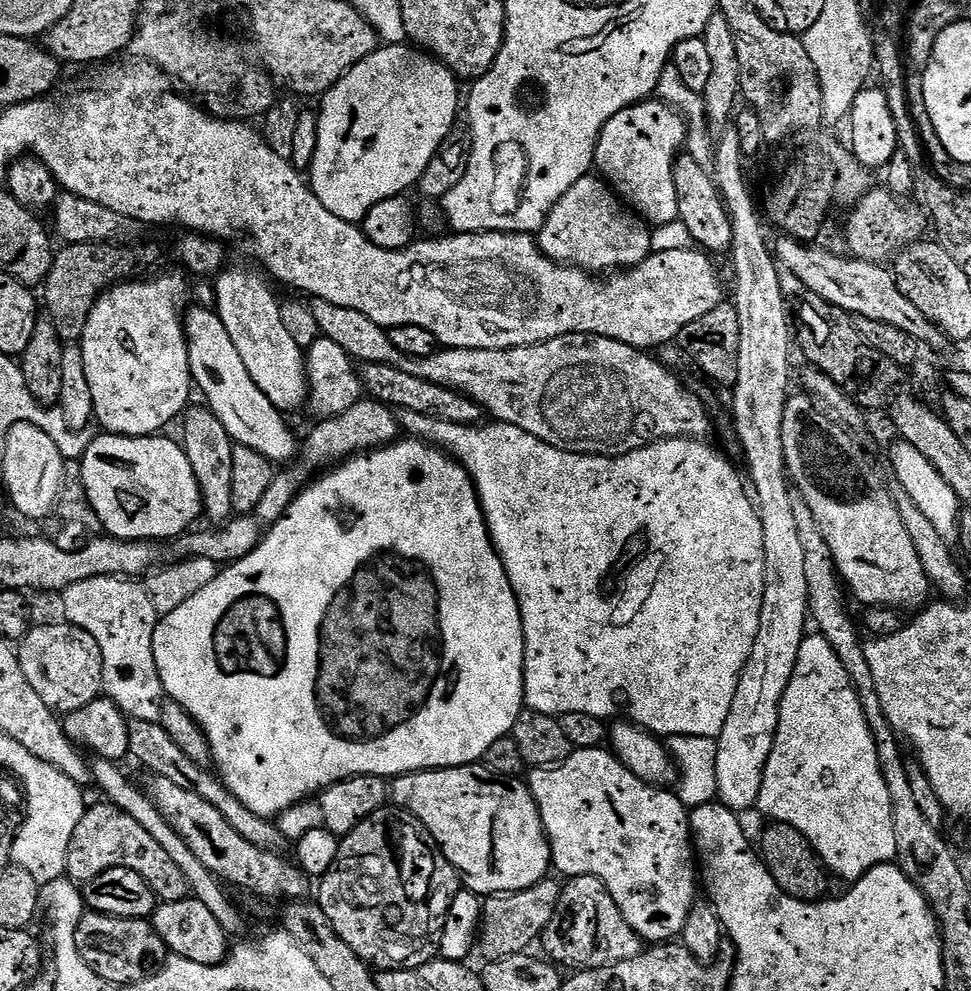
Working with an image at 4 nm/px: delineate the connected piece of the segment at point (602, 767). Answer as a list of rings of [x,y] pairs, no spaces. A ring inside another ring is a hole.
[[[604,746],[577,748],[570,758],[566,758],[564,764],[559,764],[556,768],[531,769],[527,773],[526,783],[532,792],[532,797],[536,799],[536,805],[544,823],[544,833],[548,836],[548,845],[552,851],[552,868],[555,871],[560,871],[564,878],[593,876],[601,880],[606,886],[610,898],[614,898],[618,910],[622,912],[622,918],[626,918],[626,922],[630,922],[630,926],[640,936],[641,941],[652,946],[675,941],[684,929],[686,914],[698,900],[698,896],[696,896],[696,888],[698,892],[698,864],[694,859],[694,837],[690,827],[690,812],[681,802],[677,793],[672,790],[667,792],[669,790],[667,787],[647,784],[645,780],[639,780],[632,772],[627,772],[619,758]]]

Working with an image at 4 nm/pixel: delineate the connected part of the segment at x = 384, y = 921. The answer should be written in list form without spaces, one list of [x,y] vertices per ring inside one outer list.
[[[385,806],[366,818],[340,840],[334,866],[319,881],[318,903],[330,918],[330,926],[373,969],[402,970],[427,964],[440,951],[440,935],[450,910],[450,902],[461,891],[462,881],[455,866],[437,848],[434,838],[419,820],[402,808]]]

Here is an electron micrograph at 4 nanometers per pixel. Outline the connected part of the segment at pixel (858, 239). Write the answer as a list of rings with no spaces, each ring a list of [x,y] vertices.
[[[873,190],[861,195],[855,201],[856,209],[849,214],[848,225],[844,228],[844,236],[848,239],[847,251],[857,260],[884,264],[893,259],[897,250],[917,243],[923,237],[920,235],[924,232],[924,222],[926,226],[926,216],[919,207],[907,208],[904,203],[903,199],[887,190]]]

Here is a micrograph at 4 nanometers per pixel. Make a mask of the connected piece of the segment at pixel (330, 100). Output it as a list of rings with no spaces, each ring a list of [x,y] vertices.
[[[407,43],[380,46],[366,58],[362,58],[362,62],[355,64],[329,92],[324,93],[319,101],[321,104],[320,108],[318,107],[318,150],[314,150],[314,160],[310,169],[312,192],[318,198],[318,202],[322,202],[322,206],[326,206],[326,210],[330,210],[330,214],[351,224],[359,225],[364,222],[360,220],[367,218],[371,208],[372,211],[379,209],[382,202],[403,197],[407,188],[415,189],[420,183],[426,166],[430,166],[434,154],[440,149],[444,139],[457,127],[456,111],[459,108],[461,111],[462,108],[462,92],[460,96],[459,86],[461,87],[458,77],[446,65],[440,63],[435,56],[419,47],[409,46]]]

